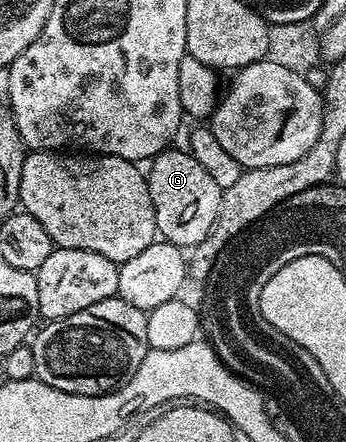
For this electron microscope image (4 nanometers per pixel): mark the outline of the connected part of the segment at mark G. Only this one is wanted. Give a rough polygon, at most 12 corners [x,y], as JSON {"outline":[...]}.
{"outline":[[186,149],[150,159],[158,237],[194,248],[223,189]]}

